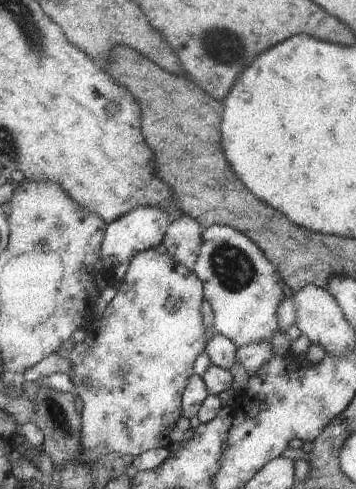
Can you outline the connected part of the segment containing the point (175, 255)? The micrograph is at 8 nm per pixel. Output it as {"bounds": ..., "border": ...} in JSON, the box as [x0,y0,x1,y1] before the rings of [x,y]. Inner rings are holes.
{"bounds":[164,215,199,271],"border":[[[185,215],[179,216],[172,222],[169,222],[167,233],[164,237],[164,246],[167,249],[167,253],[178,264],[181,264],[192,271],[195,265],[195,257],[197,255],[197,247],[199,245],[199,225],[185,217]]]}

